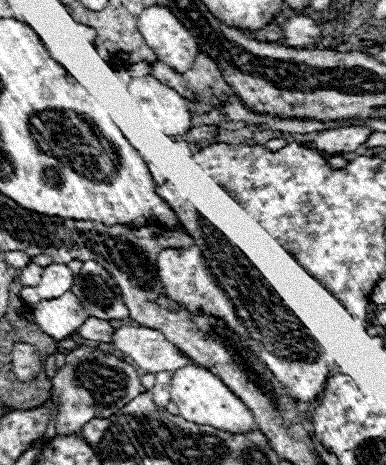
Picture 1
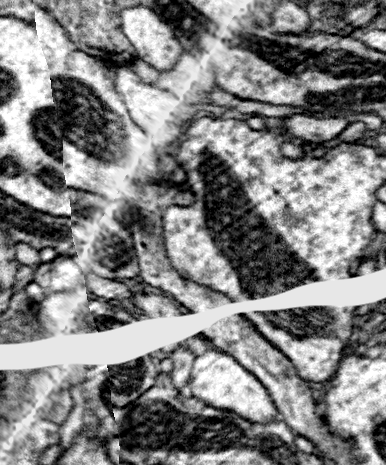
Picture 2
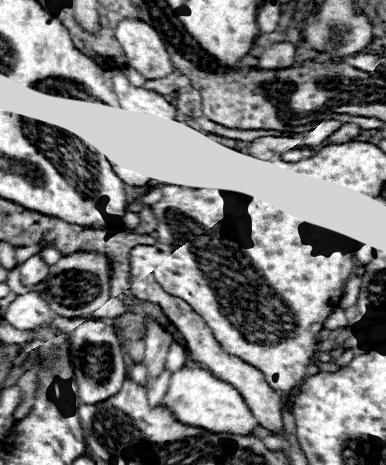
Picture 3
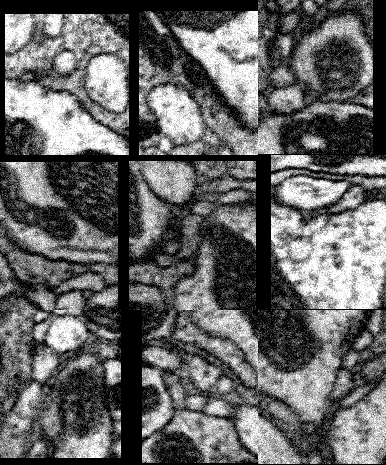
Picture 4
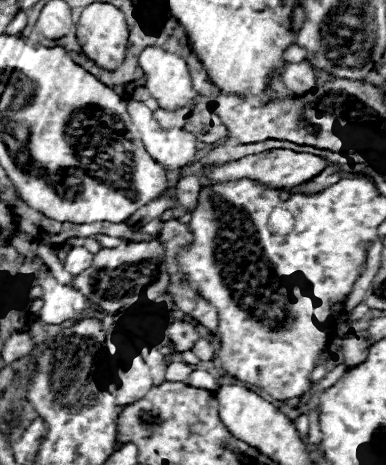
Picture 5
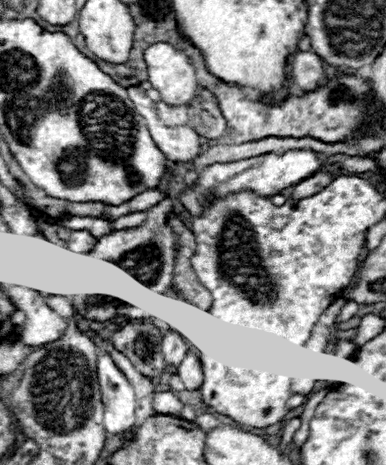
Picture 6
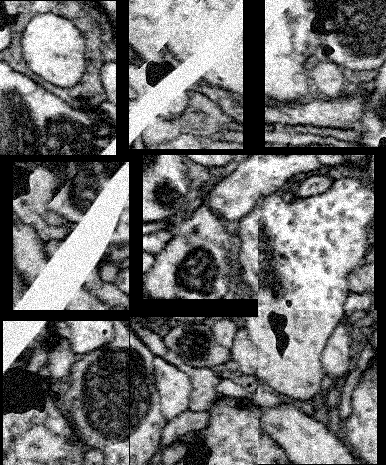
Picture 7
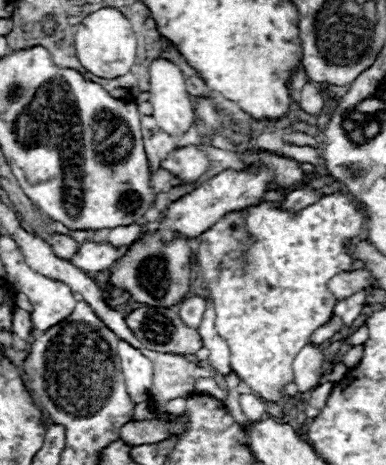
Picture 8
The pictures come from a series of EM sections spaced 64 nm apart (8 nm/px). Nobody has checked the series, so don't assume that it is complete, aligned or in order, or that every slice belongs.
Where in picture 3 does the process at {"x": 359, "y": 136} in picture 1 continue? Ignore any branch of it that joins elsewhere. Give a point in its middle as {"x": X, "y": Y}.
{"x": 269, "y": 151}

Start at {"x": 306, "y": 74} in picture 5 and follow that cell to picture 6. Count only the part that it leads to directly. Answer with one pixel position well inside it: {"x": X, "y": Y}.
{"x": 308, "y": 68}

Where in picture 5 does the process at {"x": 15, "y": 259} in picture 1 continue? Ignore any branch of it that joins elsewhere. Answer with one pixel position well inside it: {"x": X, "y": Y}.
{"x": 48, "y": 255}

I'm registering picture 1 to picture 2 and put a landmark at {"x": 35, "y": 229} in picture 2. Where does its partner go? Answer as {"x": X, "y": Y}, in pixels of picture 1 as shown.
{"x": 34, "y": 234}

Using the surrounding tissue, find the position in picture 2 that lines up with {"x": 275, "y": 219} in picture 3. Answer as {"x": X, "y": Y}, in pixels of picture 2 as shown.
{"x": 290, "y": 184}

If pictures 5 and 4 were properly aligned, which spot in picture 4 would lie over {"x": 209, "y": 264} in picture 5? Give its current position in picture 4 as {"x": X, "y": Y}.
{"x": 216, "y": 301}

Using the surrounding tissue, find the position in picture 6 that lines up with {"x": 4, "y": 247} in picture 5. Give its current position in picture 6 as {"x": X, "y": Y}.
{"x": 5, "y": 224}

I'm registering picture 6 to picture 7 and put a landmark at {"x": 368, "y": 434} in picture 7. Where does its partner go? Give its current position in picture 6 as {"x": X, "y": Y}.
{"x": 321, "y": 456}

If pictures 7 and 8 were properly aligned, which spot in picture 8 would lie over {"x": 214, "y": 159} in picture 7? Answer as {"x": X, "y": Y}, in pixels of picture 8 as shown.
{"x": 183, "y": 169}

